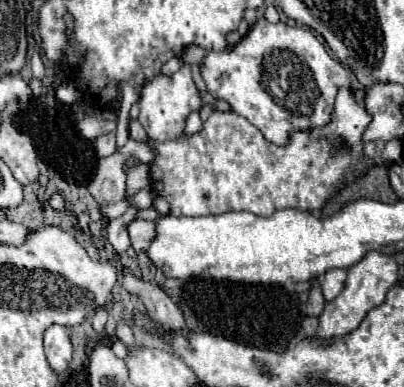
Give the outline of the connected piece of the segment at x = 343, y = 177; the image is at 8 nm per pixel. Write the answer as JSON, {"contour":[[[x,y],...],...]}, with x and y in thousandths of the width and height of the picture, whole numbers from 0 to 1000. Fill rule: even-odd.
{"contour":[[[844,227],[834,243],[834,264],[819,295],[819,315],[775,336],[725,336],[715,367],[705,377],[686,377],[661,367],[651,346],[587,289],[542,289],[527,284],[522,300],[502,315],[502,331],[483,346],[458,346],[433,362],[389,367],[364,357],[369,377],[389,388],[379,419],[369,424],[379,491],[418,522],[428,558],[517,558],[517,553],[557,553],[557,548],[621,548],[621,553],[676,553],[676,543],[705,543],[715,532],[735,543],[795,543],[809,512],[859,481],[864,465],[899,455],[933,419],[903,403],[894,367],[894,346],[903,346],[903,326],[913,326],[913,289],[903,284],[903,238],[899,227]],[[844,377],[864,377],[854,398],[844,398]]]}

